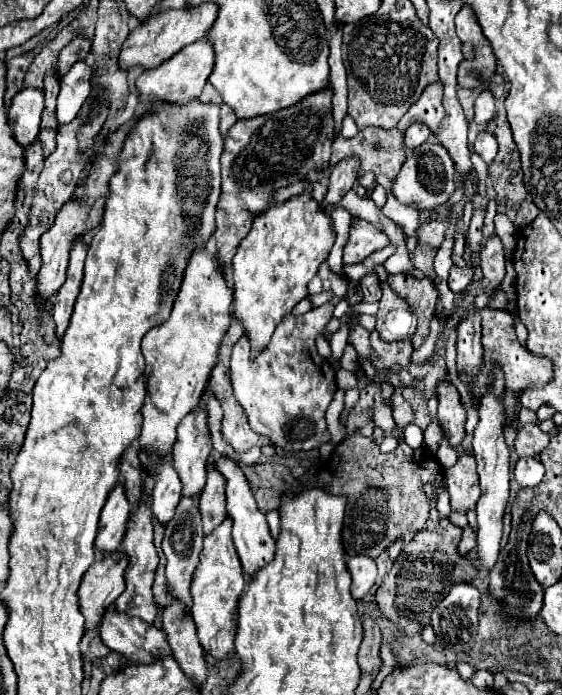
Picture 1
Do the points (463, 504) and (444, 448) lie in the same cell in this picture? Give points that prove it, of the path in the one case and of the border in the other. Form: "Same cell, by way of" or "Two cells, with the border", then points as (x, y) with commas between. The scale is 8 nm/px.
Two cells, with the border (445, 470), (455, 465), (455, 462), (457, 462), (458, 455), (460, 452)

